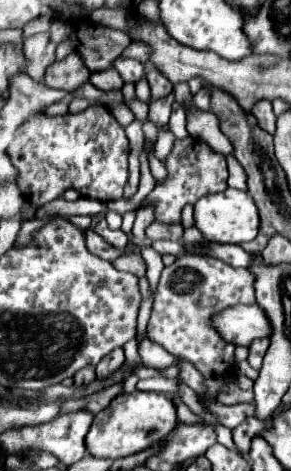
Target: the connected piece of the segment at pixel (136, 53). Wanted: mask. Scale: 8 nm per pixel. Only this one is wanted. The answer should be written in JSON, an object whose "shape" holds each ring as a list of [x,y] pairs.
{"shape":[[[138,43],[128,45],[128,47],[124,49],[122,57],[132,57],[132,59],[138,59],[138,61],[142,61],[144,65],[148,65],[148,59],[146,59],[146,49],[144,49],[144,47],[140,47]]]}

